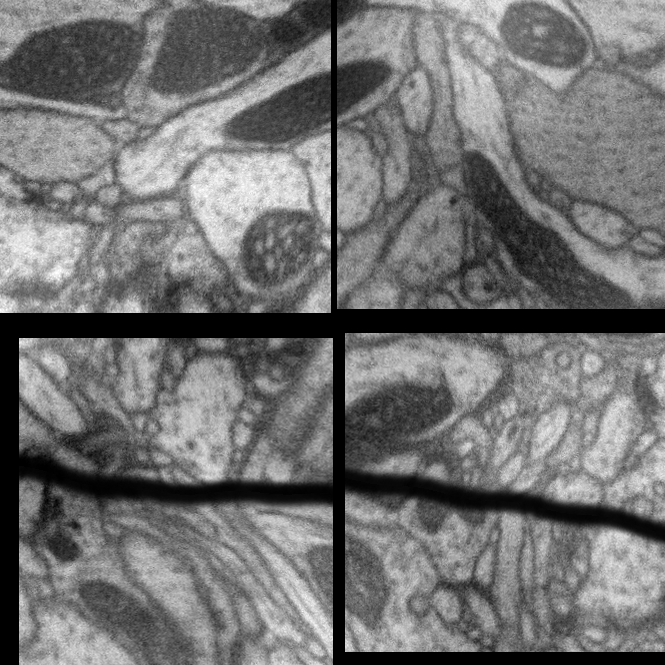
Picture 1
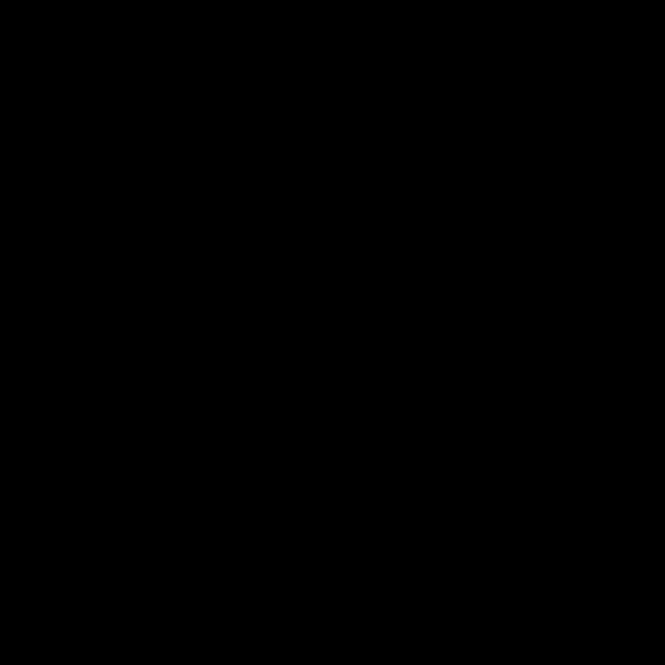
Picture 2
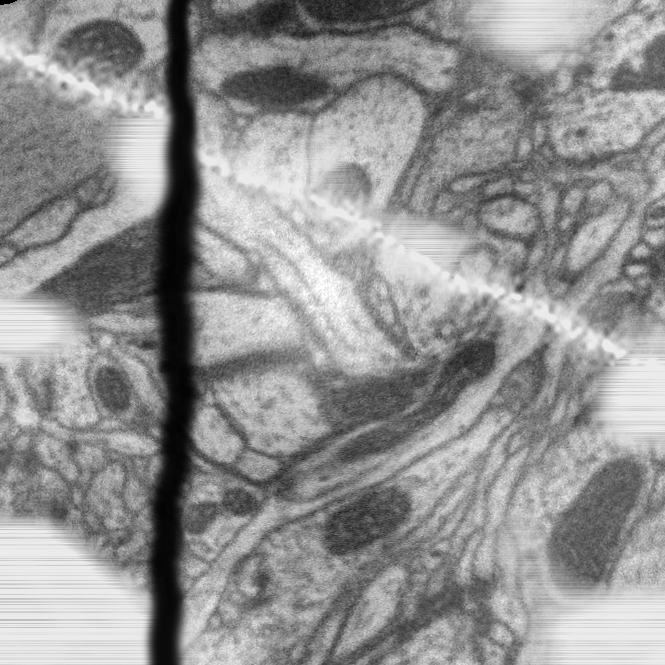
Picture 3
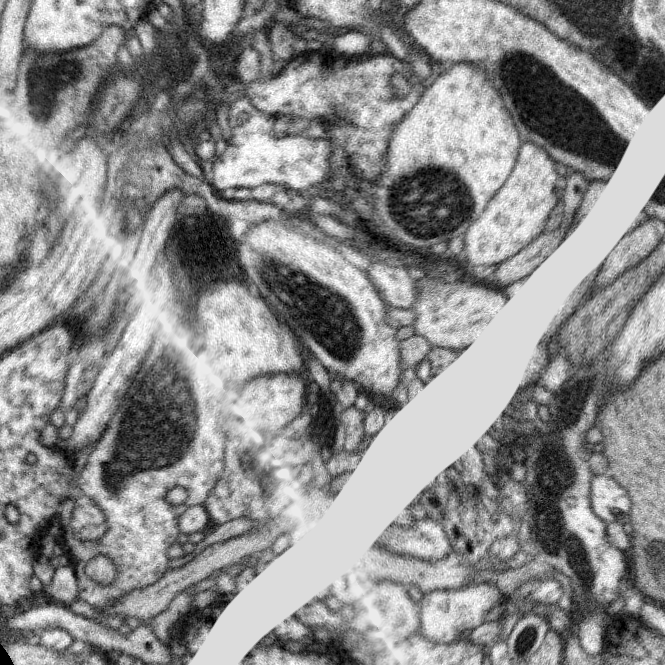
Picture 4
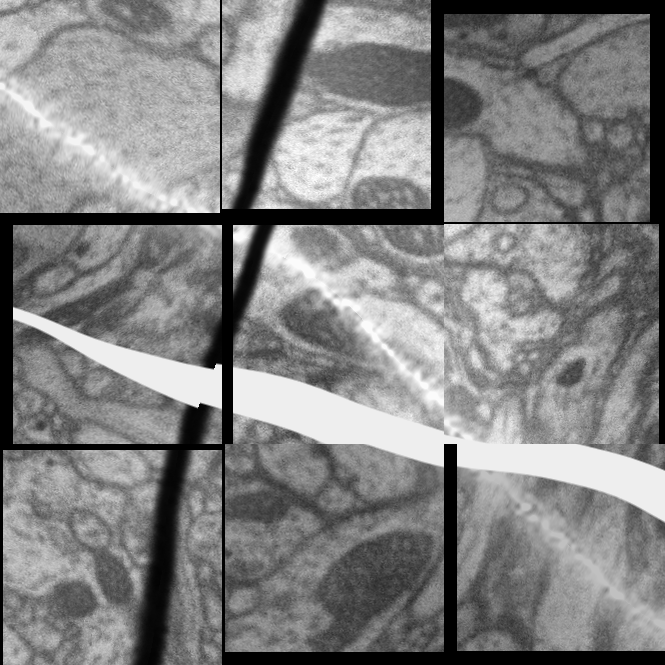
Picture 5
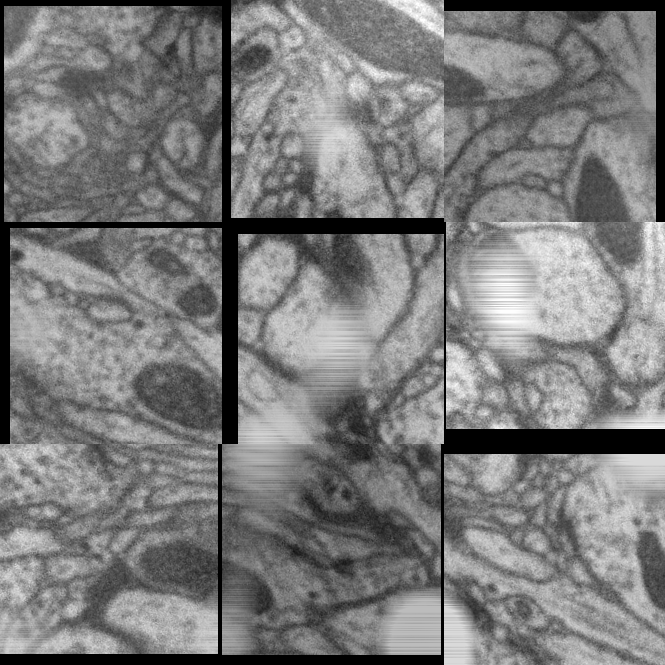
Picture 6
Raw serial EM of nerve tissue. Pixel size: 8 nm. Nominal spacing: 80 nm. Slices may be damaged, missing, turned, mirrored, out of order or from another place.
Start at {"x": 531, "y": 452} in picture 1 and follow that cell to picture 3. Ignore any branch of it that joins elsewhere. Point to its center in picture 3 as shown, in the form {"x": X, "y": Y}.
{"x": 152, "y": 403}

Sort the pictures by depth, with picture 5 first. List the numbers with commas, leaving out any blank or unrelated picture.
5, 4, 1, 6, 3

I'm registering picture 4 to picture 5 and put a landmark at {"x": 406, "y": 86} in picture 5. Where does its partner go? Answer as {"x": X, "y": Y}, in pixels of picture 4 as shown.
{"x": 535, "y": 106}

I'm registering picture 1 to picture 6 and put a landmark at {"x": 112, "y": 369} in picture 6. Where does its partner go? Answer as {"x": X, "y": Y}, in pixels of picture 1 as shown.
{"x": 392, "y": 630}

